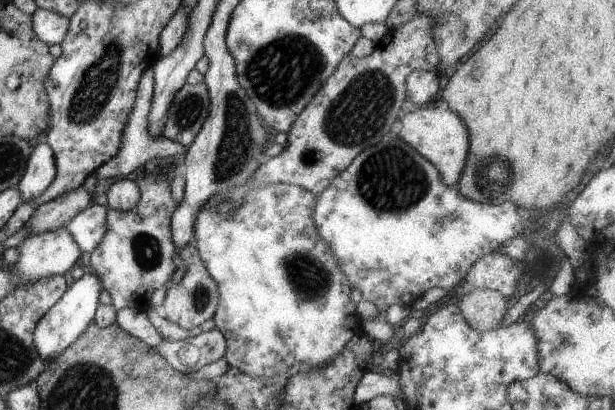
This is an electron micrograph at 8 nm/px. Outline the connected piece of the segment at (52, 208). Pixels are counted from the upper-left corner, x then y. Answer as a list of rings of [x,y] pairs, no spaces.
[[[78,186],[76,190],[38,206],[25,226],[30,234],[42,234],[63,228],[68,220],[72,220],[76,214],[90,206],[92,198],[92,193],[84,186]]]

